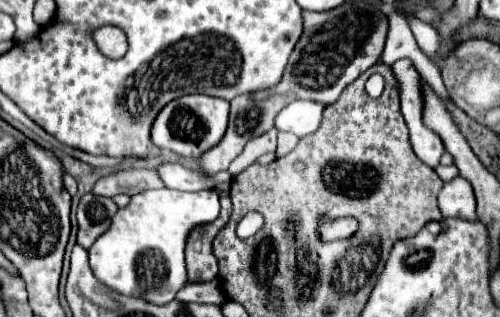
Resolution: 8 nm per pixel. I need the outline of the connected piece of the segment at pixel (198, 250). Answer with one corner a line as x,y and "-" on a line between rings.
221,198
221,214
215,222
207,226
197,226
187,240
187,274
189,282
207,282
217,278
217,258
211,252
213,238
217,232
229,222
231,216
231,200

